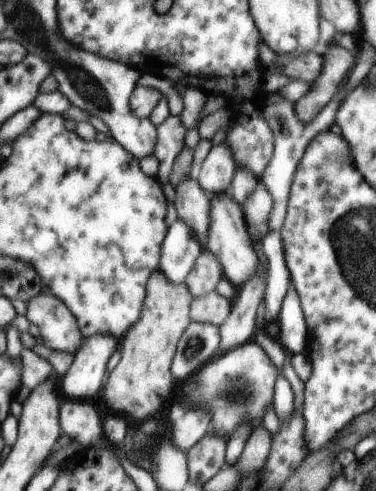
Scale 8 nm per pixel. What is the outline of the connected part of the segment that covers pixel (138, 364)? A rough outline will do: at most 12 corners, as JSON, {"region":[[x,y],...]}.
{"region":[[158,269],[120,339],[102,398],[144,422],[162,414],[192,296]]}

